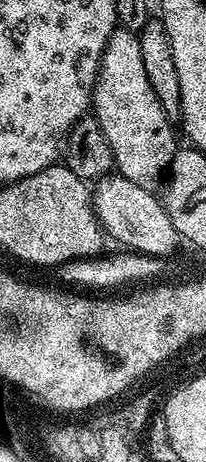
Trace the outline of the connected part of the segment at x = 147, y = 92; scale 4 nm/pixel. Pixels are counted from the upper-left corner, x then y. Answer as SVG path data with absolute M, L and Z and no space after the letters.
M117 29L107 41L93 86L91 115L111 147L116 170L127 177L127 181L153 189L157 182L160 184L166 178L179 142L173 136L174 124L167 117L163 105L159 105L159 97L155 97L155 89L151 89L151 81L147 81L143 52L134 32Z

